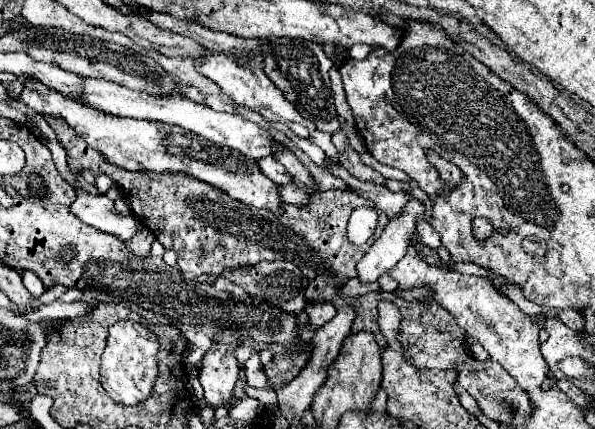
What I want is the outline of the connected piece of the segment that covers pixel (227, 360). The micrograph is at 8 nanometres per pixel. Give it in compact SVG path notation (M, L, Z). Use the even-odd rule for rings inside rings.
M226 329L222 337L216 337L214 349L210 349L202 361L200 383L204 387L204 399L212 409L228 405L230 399L234 397L234 385L240 373L240 365L234 357L236 345L238 345L236 331Z

